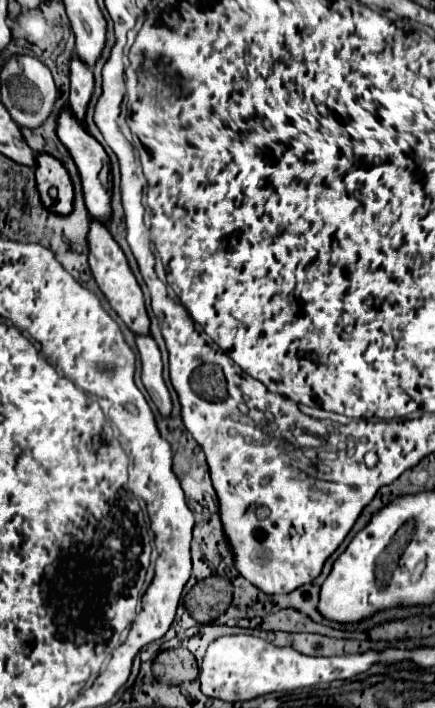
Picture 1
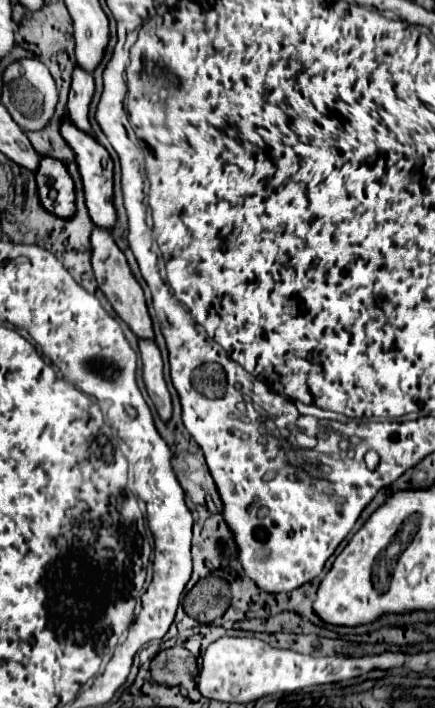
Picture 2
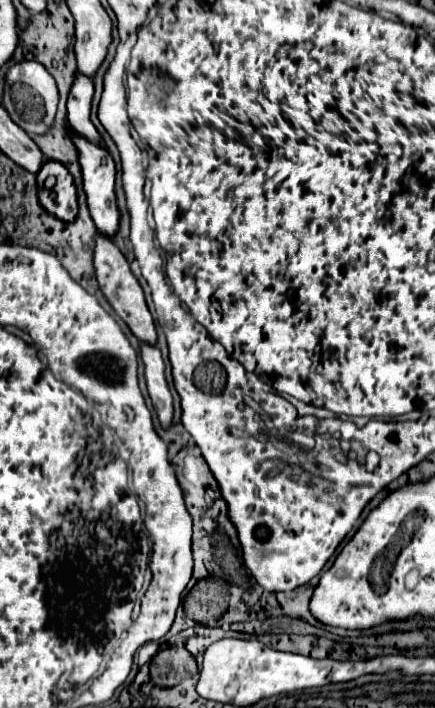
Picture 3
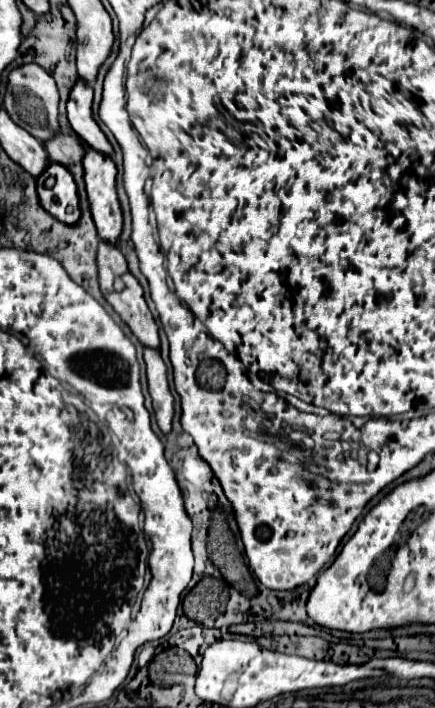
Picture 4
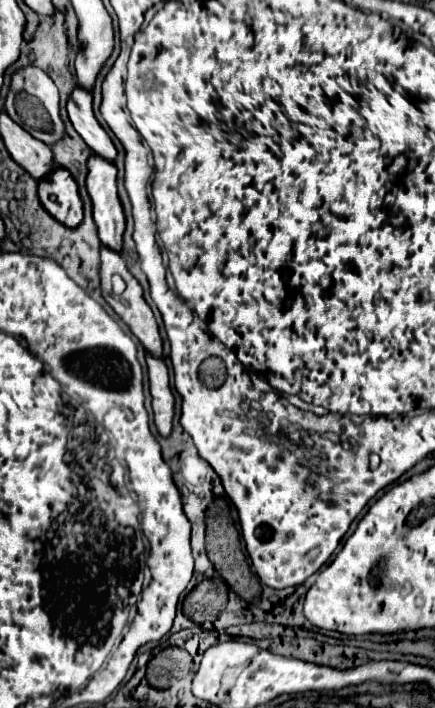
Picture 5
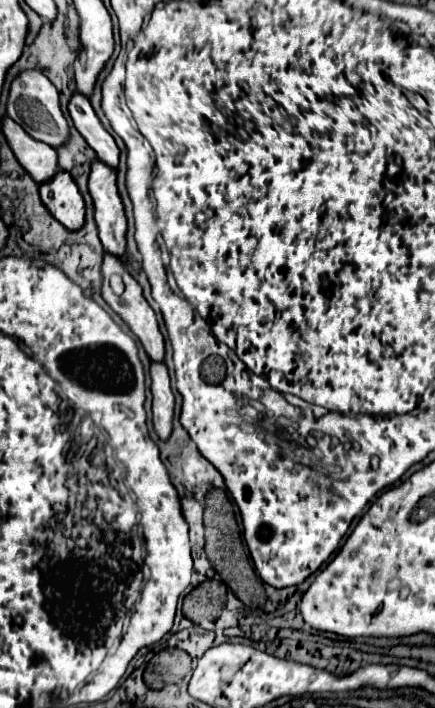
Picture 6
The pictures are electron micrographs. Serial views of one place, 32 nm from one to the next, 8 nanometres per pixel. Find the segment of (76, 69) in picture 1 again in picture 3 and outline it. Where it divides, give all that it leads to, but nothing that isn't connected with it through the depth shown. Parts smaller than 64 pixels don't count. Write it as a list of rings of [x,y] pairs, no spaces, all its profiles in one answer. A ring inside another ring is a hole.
[[[76,74],[70,96],[68,96],[68,124],[84,134],[84,138],[90,138],[92,142],[104,146],[100,142],[100,134],[96,132],[94,124],[90,122],[90,104],[92,104],[92,96],[94,96],[94,82],[90,76],[84,74]]]

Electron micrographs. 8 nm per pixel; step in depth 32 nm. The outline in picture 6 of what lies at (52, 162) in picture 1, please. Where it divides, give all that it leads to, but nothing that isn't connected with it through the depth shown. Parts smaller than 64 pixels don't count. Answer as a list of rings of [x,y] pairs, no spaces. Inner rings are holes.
[[[60,170],[52,180],[40,184],[40,198],[48,212],[68,230],[78,230],[84,224],[84,200],[68,172]]]

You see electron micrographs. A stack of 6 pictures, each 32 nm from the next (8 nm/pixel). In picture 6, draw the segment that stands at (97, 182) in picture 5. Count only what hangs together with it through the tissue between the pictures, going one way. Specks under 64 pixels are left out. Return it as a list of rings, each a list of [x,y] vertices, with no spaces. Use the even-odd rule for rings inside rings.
[[[94,160],[88,190],[94,200],[94,218],[104,250],[122,256],[126,248],[126,216],[116,188],[116,170],[102,160]]]

